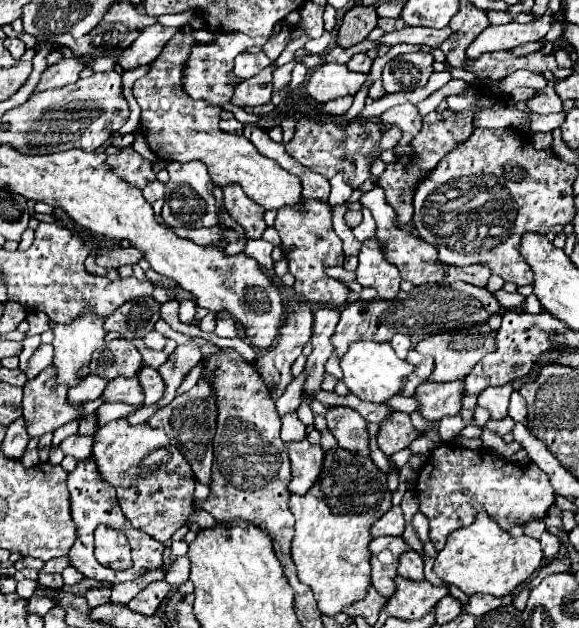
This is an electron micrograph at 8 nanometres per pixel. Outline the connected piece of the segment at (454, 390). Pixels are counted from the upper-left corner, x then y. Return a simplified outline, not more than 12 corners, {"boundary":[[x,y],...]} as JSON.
{"boundary":[[464,381],[422,383],[420,415],[438,421],[462,411]]}

